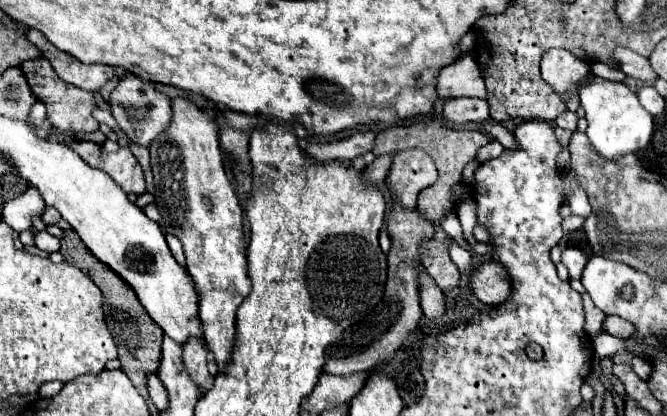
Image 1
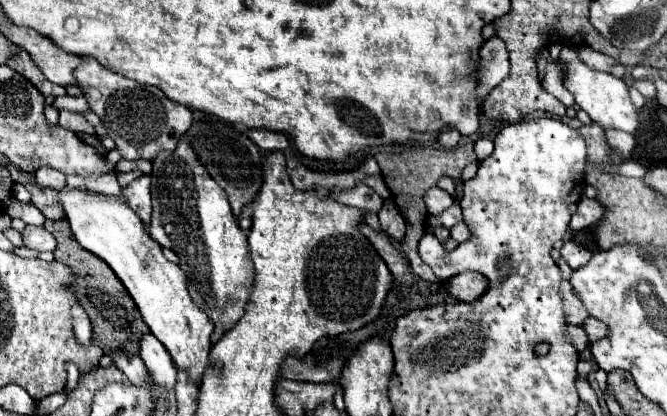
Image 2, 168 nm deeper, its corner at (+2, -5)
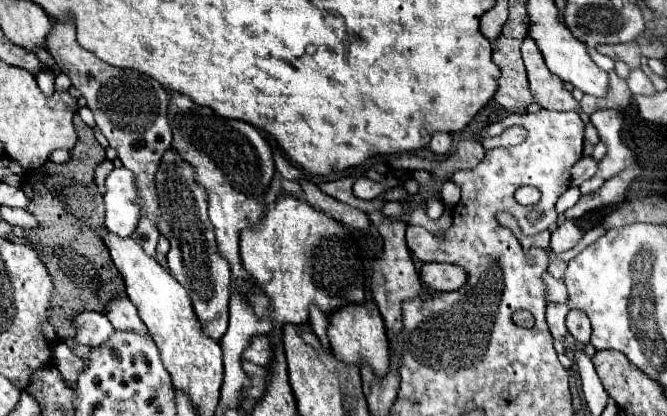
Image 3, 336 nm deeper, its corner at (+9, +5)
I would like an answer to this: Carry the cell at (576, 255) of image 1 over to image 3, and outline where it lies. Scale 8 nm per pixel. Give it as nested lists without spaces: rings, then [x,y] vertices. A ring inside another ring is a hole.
[[[563,220],[559,224],[559,228],[551,234],[551,250],[553,252],[571,250],[581,240],[581,236],[583,236],[583,232],[571,220]]]

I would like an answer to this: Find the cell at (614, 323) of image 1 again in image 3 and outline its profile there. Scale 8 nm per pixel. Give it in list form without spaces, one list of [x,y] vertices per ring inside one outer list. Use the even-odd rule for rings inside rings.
[[[569,310],[569,314],[567,314],[567,330],[577,342],[587,344],[589,336],[591,336],[591,322],[589,322],[587,314],[579,312],[579,310]]]

